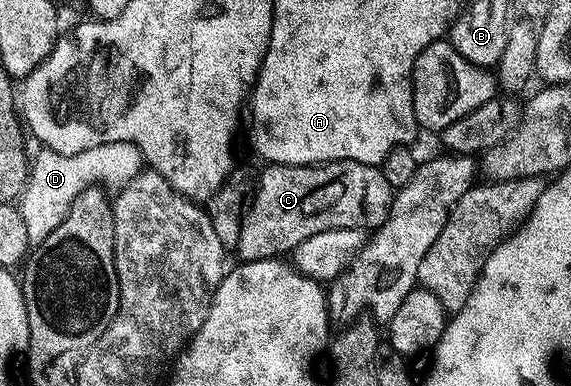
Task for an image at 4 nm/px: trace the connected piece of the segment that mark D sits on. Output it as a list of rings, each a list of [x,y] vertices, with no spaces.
[[[105,143],[75,155],[61,155],[47,147],[38,149],[35,155],[33,152],[30,177],[16,203],[28,229],[28,241],[32,245],[44,242],[48,233],[52,233],[52,229],[64,221],[72,201],[76,201],[84,189],[101,184],[101,179],[111,179],[115,188],[121,189],[128,181],[135,179],[143,167],[142,151],[134,143]]]

